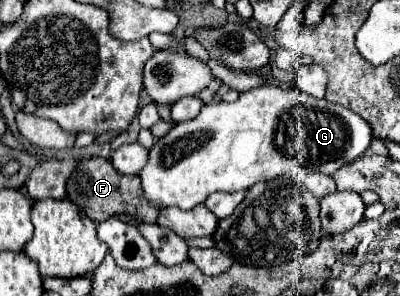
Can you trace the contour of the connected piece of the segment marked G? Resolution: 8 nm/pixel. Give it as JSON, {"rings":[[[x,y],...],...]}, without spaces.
{"rings":[[[261,85],[245,93],[239,93],[239,99],[233,103],[205,103],[195,121],[173,125],[171,133],[167,133],[167,137],[161,137],[151,147],[149,161],[143,173],[139,173],[139,177],[143,181],[143,195],[155,205],[193,209],[215,191],[247,191],[255,183],[283,177],[283,163],[287,163],[287,157],[297,159],[309,171],[319,171],[323,175],[333,177],[343,165],[349,165],[355,159],[363,157],[371,139],[373,131],[369,123],[341,105],[331,105],[325,99],[307,97],[297,89],[283,91],[275,85]]]}

